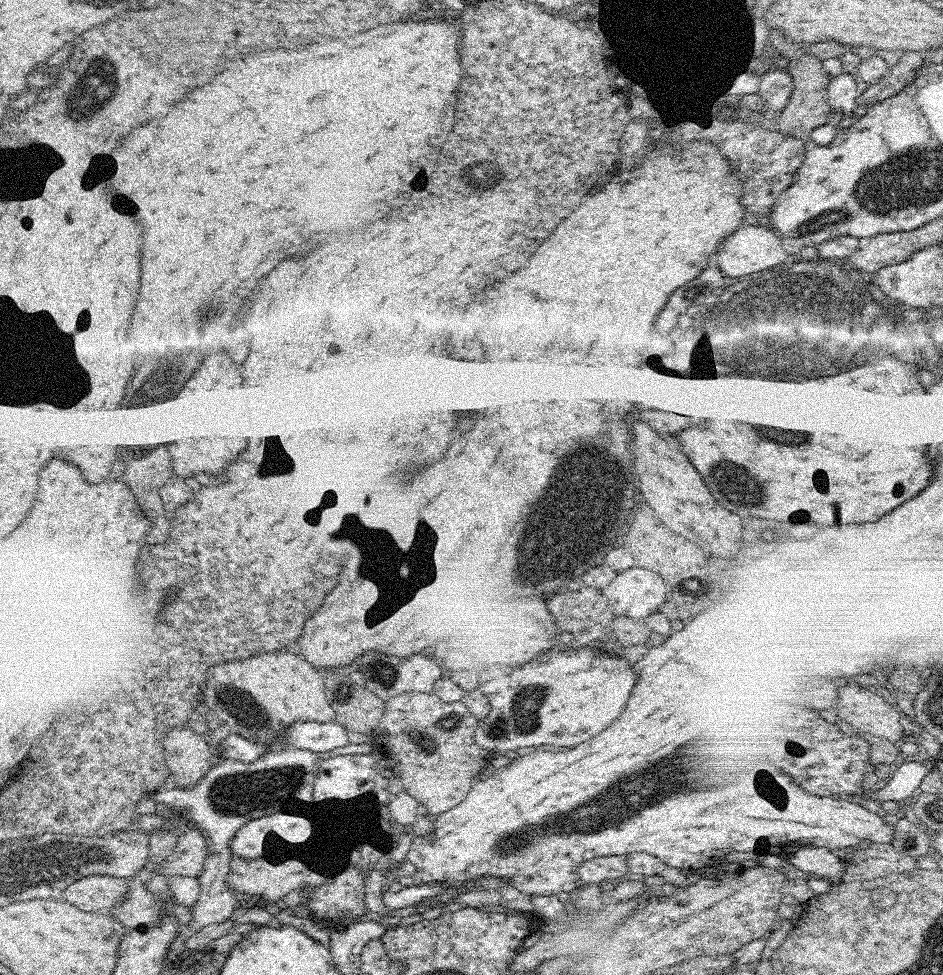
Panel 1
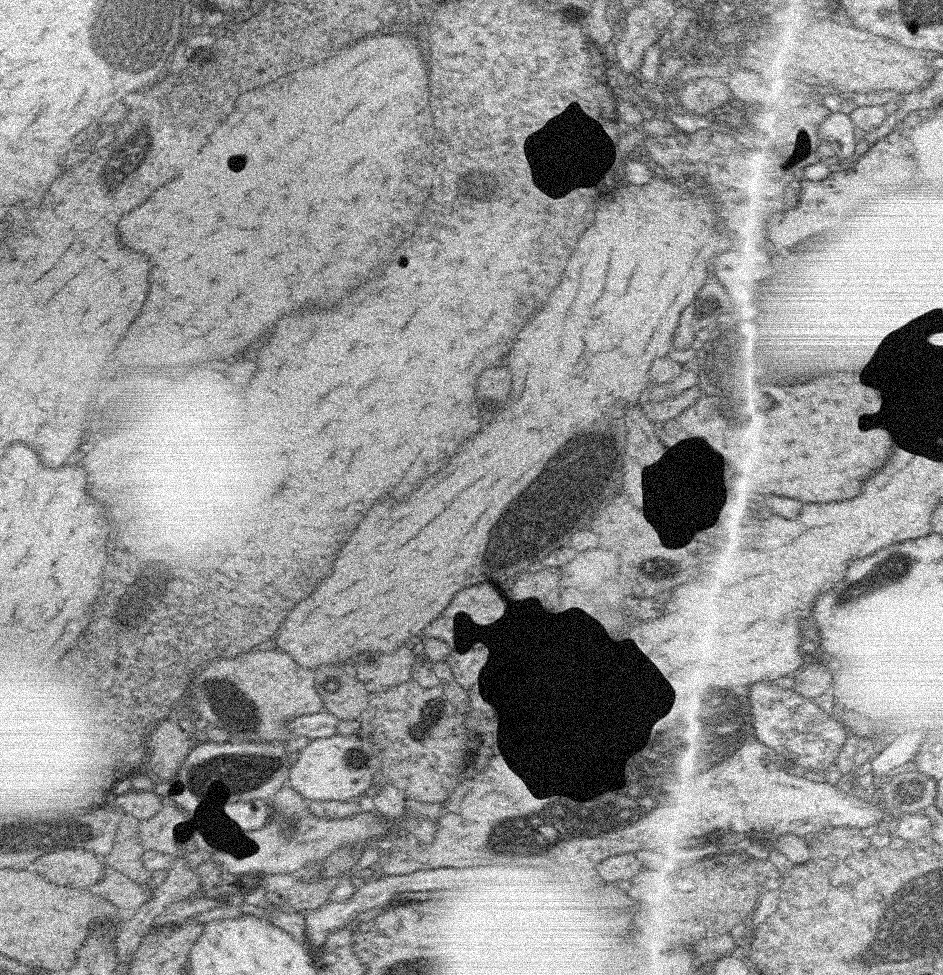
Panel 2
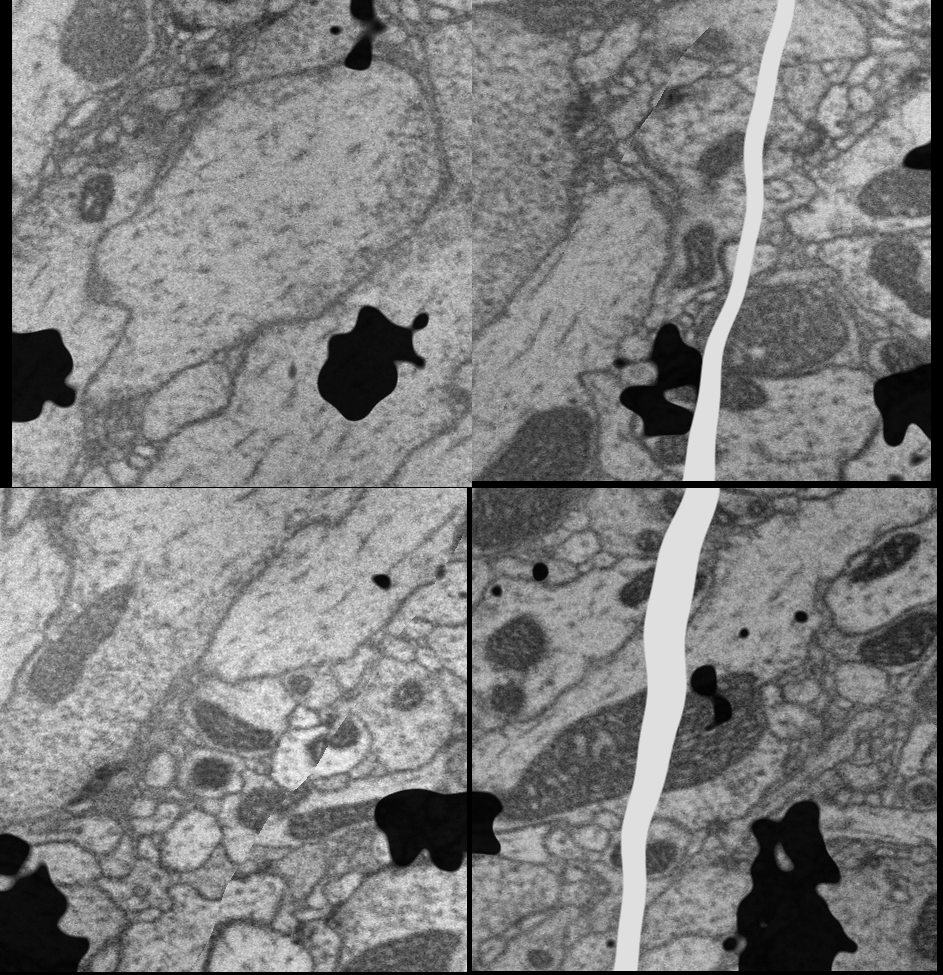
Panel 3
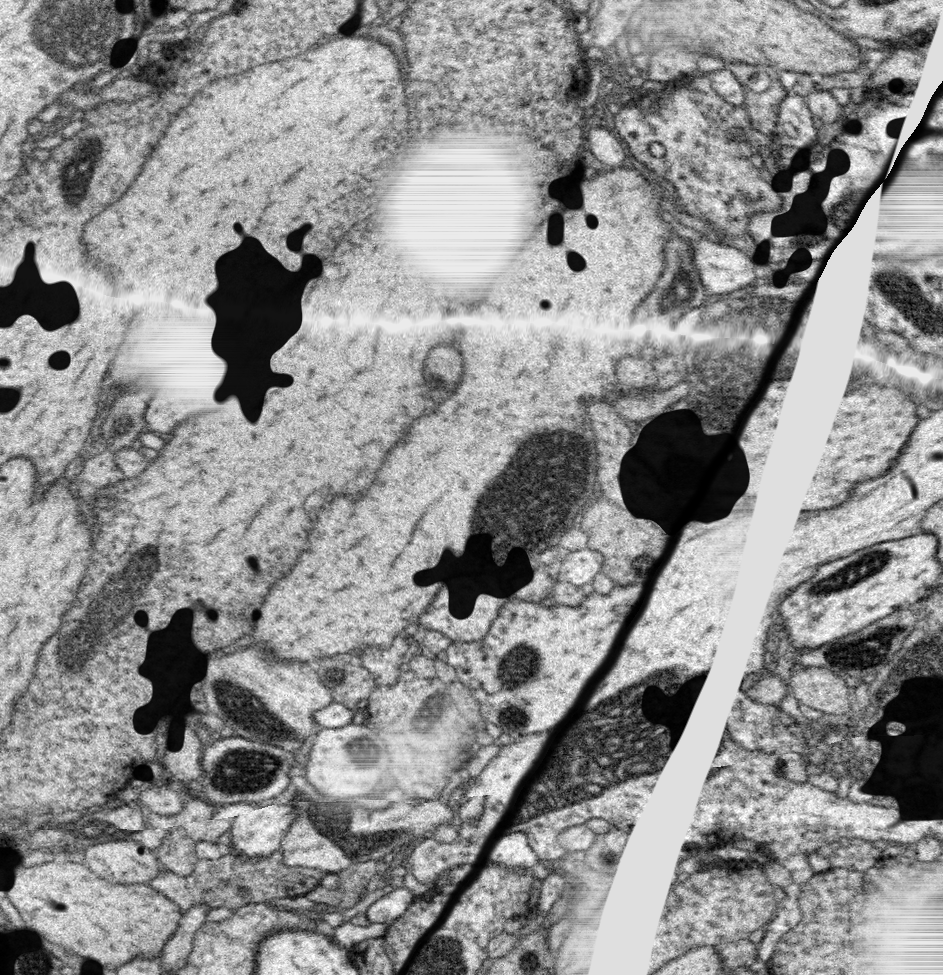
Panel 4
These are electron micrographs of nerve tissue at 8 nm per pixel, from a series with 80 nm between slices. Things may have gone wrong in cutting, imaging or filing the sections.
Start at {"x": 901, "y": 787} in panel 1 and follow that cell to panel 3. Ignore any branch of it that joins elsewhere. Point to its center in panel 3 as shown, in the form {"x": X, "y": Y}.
{"x": 922, "y": 735}

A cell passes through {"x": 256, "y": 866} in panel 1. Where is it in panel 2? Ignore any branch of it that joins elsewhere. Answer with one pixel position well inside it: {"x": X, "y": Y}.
{"x": 295, "y": 839}

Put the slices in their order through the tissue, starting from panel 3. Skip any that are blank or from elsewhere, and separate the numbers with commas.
3, 4, 2, 1

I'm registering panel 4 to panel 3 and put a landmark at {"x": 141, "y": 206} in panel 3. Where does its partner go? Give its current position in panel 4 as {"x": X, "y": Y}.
{"x": 119, "y": 199}

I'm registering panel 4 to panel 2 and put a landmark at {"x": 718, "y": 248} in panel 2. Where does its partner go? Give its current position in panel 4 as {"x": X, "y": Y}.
{"x": 687, "y": 230}

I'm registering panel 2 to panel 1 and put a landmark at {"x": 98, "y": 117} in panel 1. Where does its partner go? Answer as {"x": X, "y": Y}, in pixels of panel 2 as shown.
{"x": 133, "y": 171}

